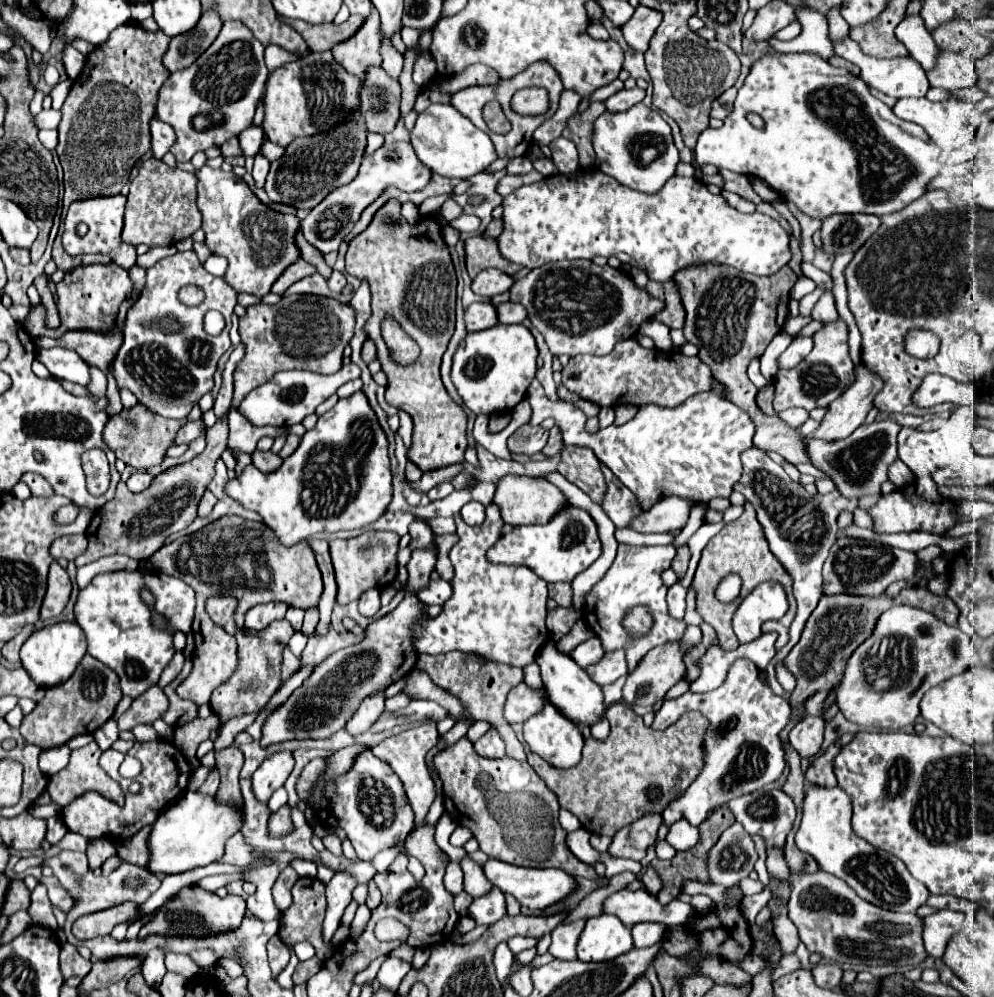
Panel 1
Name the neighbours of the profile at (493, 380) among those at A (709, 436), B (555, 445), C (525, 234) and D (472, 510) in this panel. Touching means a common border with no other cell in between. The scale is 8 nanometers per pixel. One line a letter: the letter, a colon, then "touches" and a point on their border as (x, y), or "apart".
A: touches (528, 388)
B: apart
C: apart
D: apart

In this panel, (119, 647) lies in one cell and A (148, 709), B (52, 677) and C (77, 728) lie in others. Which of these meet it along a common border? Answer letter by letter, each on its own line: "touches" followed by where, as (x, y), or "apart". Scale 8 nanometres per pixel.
A: touches (145, 691)
B: touches (84, 634)
C: touches (109, 668)

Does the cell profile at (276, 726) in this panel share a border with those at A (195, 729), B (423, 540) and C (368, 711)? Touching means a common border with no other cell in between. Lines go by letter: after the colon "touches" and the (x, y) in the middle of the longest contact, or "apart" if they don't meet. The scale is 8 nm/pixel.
A: apart
B: touches (422, 549)
C: touches (359, 707)

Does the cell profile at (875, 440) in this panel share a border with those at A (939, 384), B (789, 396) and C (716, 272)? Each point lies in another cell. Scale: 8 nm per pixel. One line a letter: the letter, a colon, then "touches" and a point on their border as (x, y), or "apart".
A: apart
B: apart
C: touches (805, 449)

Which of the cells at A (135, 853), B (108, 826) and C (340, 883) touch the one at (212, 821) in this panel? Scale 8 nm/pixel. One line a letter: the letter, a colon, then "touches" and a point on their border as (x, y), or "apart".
A: touches (146, 848)
B: touches (166, 806)
C: apart

